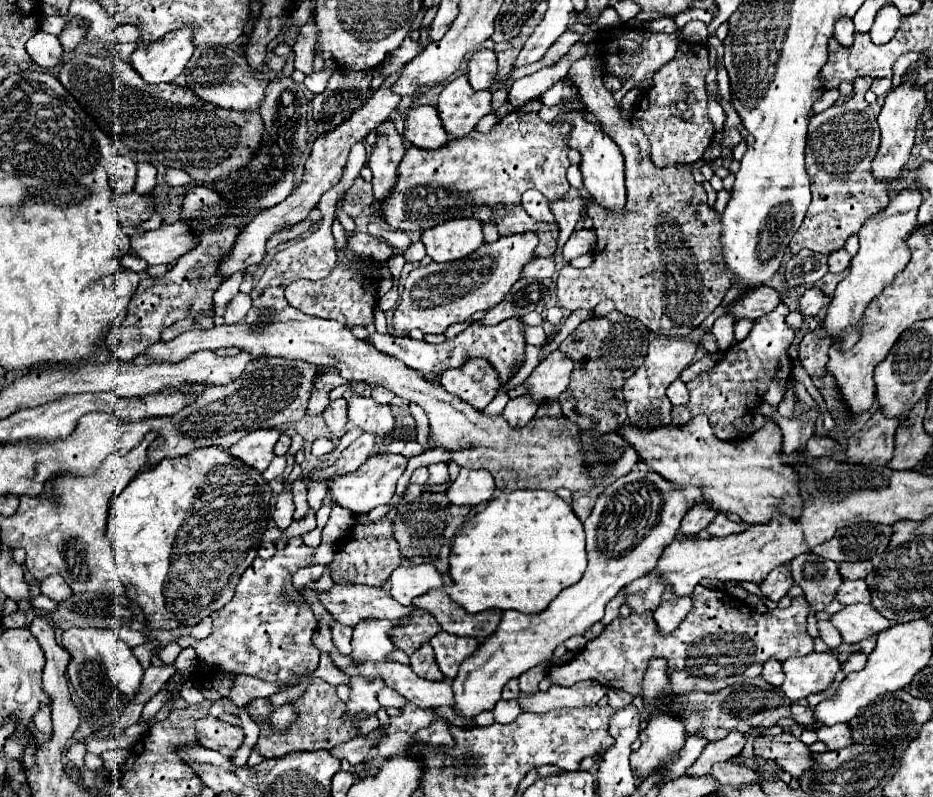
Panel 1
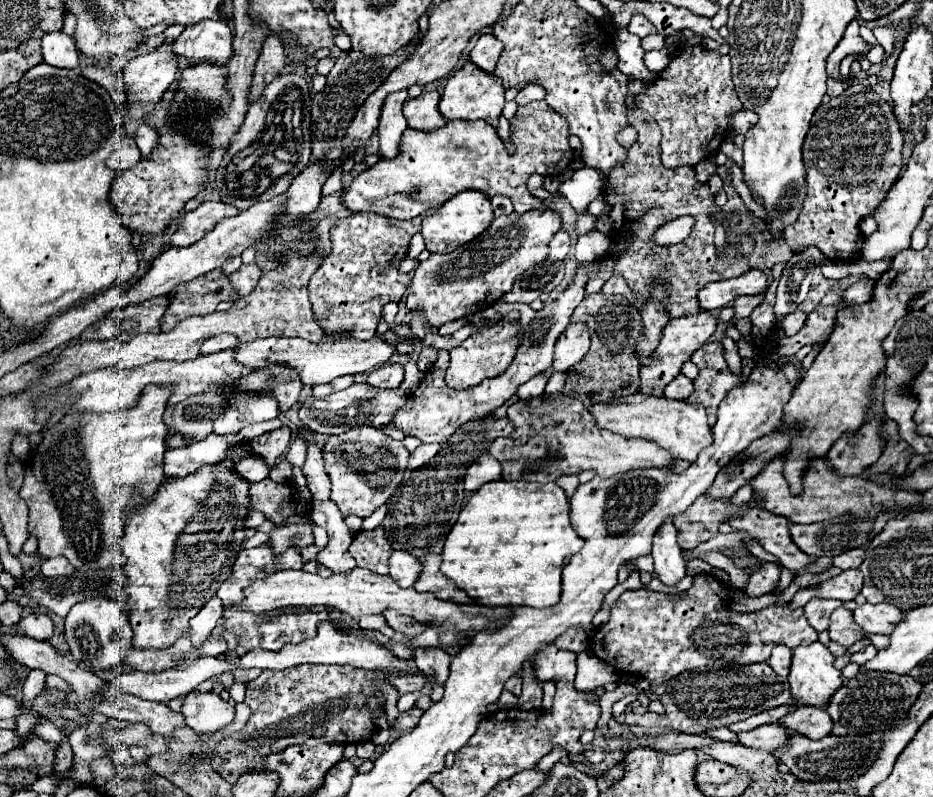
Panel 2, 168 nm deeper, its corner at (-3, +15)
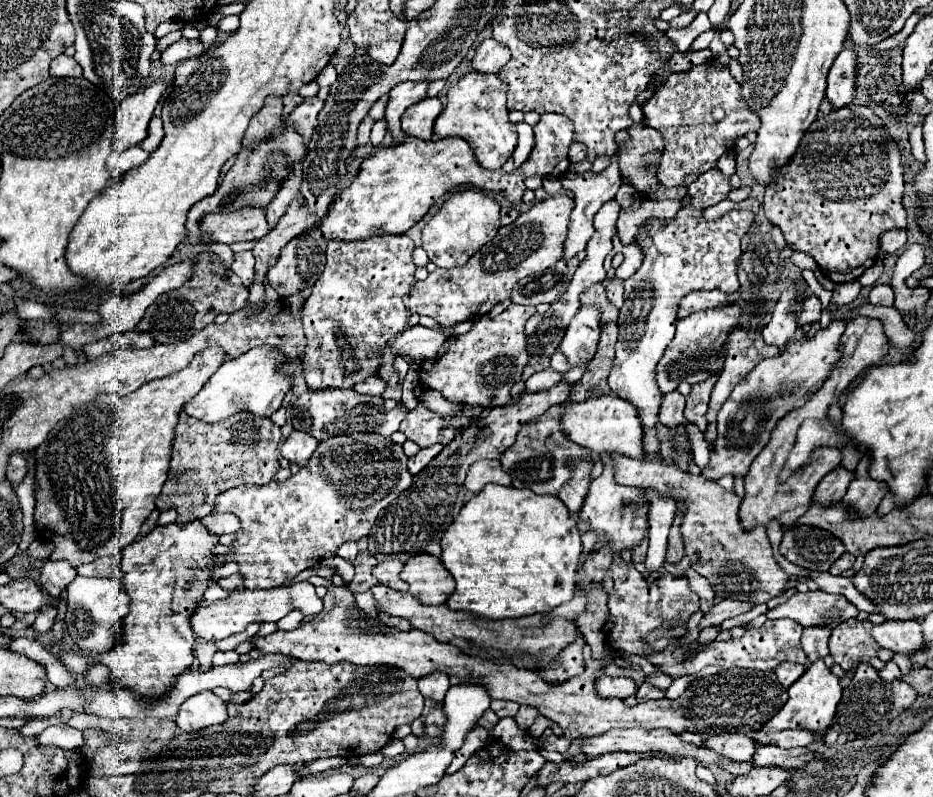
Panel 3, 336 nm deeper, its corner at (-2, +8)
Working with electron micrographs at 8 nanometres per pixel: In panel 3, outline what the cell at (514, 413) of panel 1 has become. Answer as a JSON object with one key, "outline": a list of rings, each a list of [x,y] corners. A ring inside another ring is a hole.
{"outline":[[[552,369],[534,373],[534,375],[526,381],[526,391],[528,391],[528,393],[540,393],[540,391],[546,391],[546,389],[554,387],[554,385],[560,381],[560,377],[562,377],[562,375],[560,375],[558,371],[552,371]]]}

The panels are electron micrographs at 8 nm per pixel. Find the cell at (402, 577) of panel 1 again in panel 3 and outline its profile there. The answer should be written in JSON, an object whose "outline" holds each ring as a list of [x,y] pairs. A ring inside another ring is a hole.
{"outline":[[[396,559],[382,561],[382,563],[378,563],[378,565],[374,567],[374,577],[376,577],[382,585],[386,585],[386,587],[390,587],[390,589],[408,591],[406,583],[400,579],[402,567],[404,567],[404,565],[402,565],[400,561],[396,561]]]}

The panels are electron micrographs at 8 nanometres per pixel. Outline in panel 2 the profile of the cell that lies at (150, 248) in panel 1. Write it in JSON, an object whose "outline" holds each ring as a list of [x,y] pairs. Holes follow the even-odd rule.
{"outline":[[[203,202],[197,210],[185,212],[183,226],[179,222],[179,230],[171,236],[173,246],[191,246],[193,242],[201,240],[215,224],[219,224],[227,216],[235,216],[239,210],[231,204],[223,202]]]}

